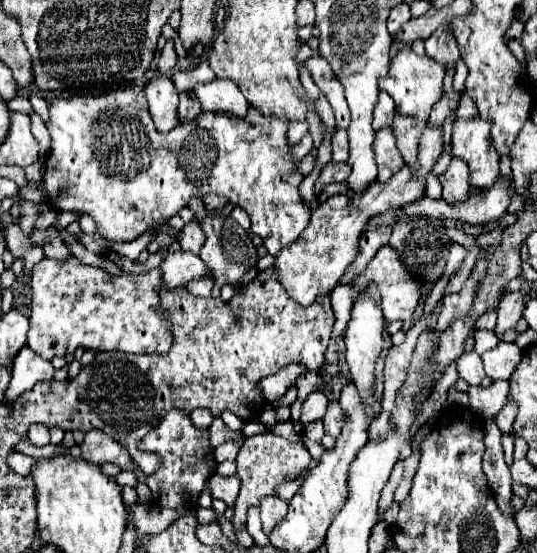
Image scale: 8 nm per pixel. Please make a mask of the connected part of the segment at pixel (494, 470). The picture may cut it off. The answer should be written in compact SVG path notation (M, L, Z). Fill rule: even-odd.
M486 419L484 423L486 427L486 453L484 453L484 473L486 473L486 479L488 479L488 485L496 497L496 503L498 503L498 509L512 517L514 515L514 509L508 505L510 499L512 499L512 479L510 479L510 469L508 465L504 463L504 451L502 451L502 443L500 443L500 437L502 437L502 431L496 427L494 419Z

